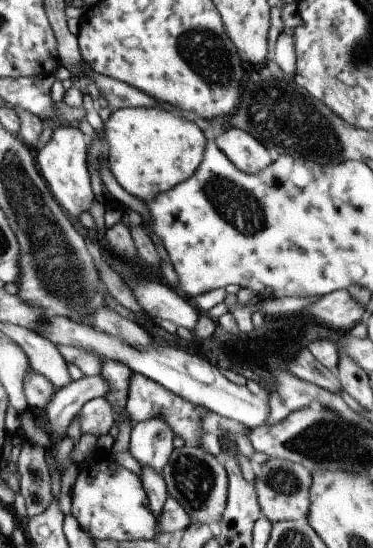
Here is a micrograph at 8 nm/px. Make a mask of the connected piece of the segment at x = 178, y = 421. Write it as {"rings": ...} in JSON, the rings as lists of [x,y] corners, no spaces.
{"rings":[[[133,372],[130,378],[129,395],[127,400],[127,412],[134,424],[146,422],[154,418],[162,418],[176,436],[180,436],[186,445],[202,444],[204,436],[204,416],[208,414],[209,408],[196,406],[189,400],[184,400],[178,393],[172,392],[158,381],[152,380],[143,374]]]}

